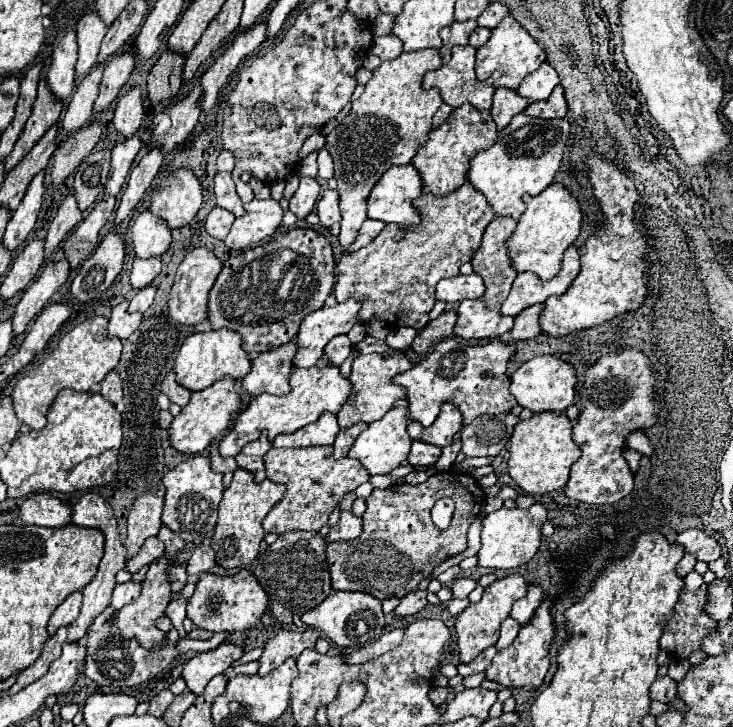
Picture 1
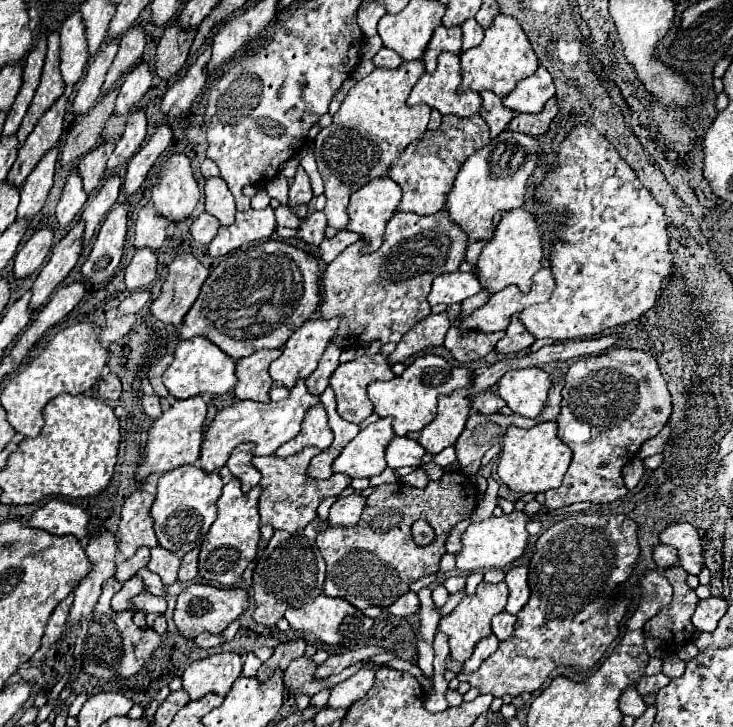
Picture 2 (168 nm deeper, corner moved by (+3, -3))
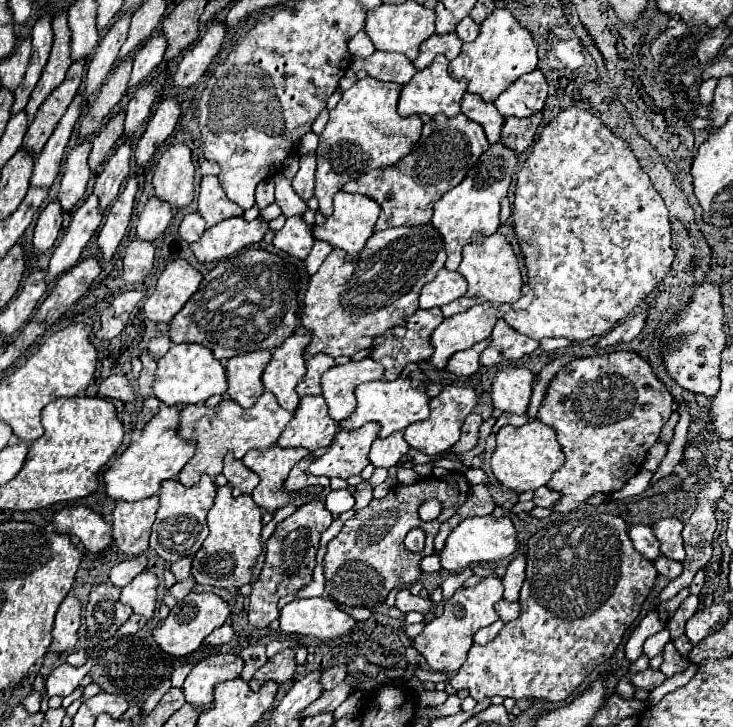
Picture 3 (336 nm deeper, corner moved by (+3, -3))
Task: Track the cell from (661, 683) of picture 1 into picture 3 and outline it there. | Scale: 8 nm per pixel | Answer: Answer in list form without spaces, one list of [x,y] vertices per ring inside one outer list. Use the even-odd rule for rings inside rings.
[[[645,670],[645,672],[639,672],[633,676],[633,686],[637,688],[645,688],[645,690],[653,690],[655,686],[663,684],[665,682],[665,674],[661,670]]]

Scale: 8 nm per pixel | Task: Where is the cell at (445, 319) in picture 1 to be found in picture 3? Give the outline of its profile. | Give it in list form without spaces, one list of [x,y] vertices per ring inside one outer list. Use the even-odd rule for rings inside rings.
[[[429,308],[429,310],[417,310],[413,316],[409,316],[407,324],[401,328],[393,328],[393,332],[389,332],[389,336],[377,336],[377,342],[373,344],[373,352],[371,358],[375,358],[383,368],[385,368],[385,380],[395,380],[399,378],[401,370],[409,364],[409,362],[419,362],[419,360],[427,360],[433,354],[433,346],[431,346],[431,334],[435,332],[435,328],[443,322],[443,314],[439,308]]]

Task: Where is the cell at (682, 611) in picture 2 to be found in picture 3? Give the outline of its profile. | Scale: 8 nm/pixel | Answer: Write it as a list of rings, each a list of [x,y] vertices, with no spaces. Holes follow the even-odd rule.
[[[659,556],[659,558],[657,558],[653,564],[655,564],[657,572],[659,572],[661,576],[669,578],[669,580],[679,578],[679,576],[681,576],[681,572],[683,572],[683,564],[681,564],[681,562],[669,560],[669,558],[665,558],[665,556]]]

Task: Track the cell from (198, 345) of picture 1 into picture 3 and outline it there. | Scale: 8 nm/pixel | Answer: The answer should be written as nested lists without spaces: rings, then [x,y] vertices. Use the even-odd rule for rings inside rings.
[[[175,344],[157,362],[153,392],[167,406],[201,404],[209,396],[223,394],[227,390],[227,370],[213,356],[213,352],[201,344]]]

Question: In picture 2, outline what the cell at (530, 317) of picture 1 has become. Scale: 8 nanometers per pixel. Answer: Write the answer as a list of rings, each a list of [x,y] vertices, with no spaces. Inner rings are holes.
[[[513,314],[511,322],[509,322],[509,326],[505,330],[505,336],[495,344],[495,350],[499,354],[517,354],[517,352],[527,350],[533,342],[535,342],[535,338],[525,330],[519,316]]]

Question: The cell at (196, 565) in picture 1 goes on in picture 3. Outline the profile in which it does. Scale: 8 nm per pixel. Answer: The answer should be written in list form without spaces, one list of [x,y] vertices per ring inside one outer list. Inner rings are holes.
[[[187,556],[187,558],[181,558],[181,560],[173,562],[173,564],[171,564],[171,570],[173,570],[177,582],[189,578],[189,576],[191,576],[191,558]]]

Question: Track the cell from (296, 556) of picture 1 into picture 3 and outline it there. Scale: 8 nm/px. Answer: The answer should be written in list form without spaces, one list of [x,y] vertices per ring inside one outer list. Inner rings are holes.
[[[313,500],[303,506],[299,506],[289,518],[285,518],[281,524],[277,524],[273,536],[267,542],[267,558],[265,566],[253,584],[251,596],[249,596],[249,622],[257,628],[267,628],[273,620],[279,618],[279,600],[287,594],[297,594],[301,588],[305,588],[313,580],[313,568],[317,564],[315,556],[319,550],[321,534],[331,526],[333,516],[325,508],[323,502]]]

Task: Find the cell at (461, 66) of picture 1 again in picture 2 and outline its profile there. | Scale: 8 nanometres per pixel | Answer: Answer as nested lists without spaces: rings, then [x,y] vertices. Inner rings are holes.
[[[443,52],[437,58],[437,70],[433,74],[423,74],[417,84],[413,86],[407,104],[415,106],[415,104],[427,104],[435,110],[439,110],[441,114],[453,114],[459,118],[467,118],[467,116],[475,116],[481,108],[481,96],[473,90],[461,90],[461,68],[459,68],[459,54],[449,54]]]

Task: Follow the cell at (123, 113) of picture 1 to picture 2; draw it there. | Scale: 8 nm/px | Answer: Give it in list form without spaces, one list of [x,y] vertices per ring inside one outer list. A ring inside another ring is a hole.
[[[147,62],[137,64],[123,80],[115,104],[117,114],[127,114],[131,108],[135,108],[141,100],[141,96],[149,90],[151,86],[151,70]]]

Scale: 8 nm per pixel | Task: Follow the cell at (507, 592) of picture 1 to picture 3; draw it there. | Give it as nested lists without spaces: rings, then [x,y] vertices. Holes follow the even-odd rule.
[[[483,578],[477,586],[457,590],[449,600],[443,604],[443,614],[441,618],[431,620],[425,630],[413,640],[413,648],[427,660],[431,670],[441,670],[441,672],[453,672],[459,670],[461,664],[467,660],[467,652],[473,644],[473,634],[483,628],[493,624],[499,616],[495,612],[495,602],[503,600],[503,582],[501,578]]]

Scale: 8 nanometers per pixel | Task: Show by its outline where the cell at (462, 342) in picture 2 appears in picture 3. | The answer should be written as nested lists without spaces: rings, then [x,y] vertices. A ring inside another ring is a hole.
[[[489,338],[487,340],[481,340],[477,342],[475,346],[471,346],[469,350],[461,350],[457,354],[453,354],[447,362],[447,372],[453,372],[457,376],[471,376],[477,372],[479,368],[479,356],[481,352],[489,346]]]

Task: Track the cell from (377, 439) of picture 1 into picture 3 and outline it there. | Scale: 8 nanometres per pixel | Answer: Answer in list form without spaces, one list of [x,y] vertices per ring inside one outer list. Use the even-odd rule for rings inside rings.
[[[369,422],[359,430],[339,432],[337,440],[307,468],[307,472],[327,478],[349,478],[361,474],[369,464],[369,450],[373,440],[379,438],[379,430],[377,422]]]

